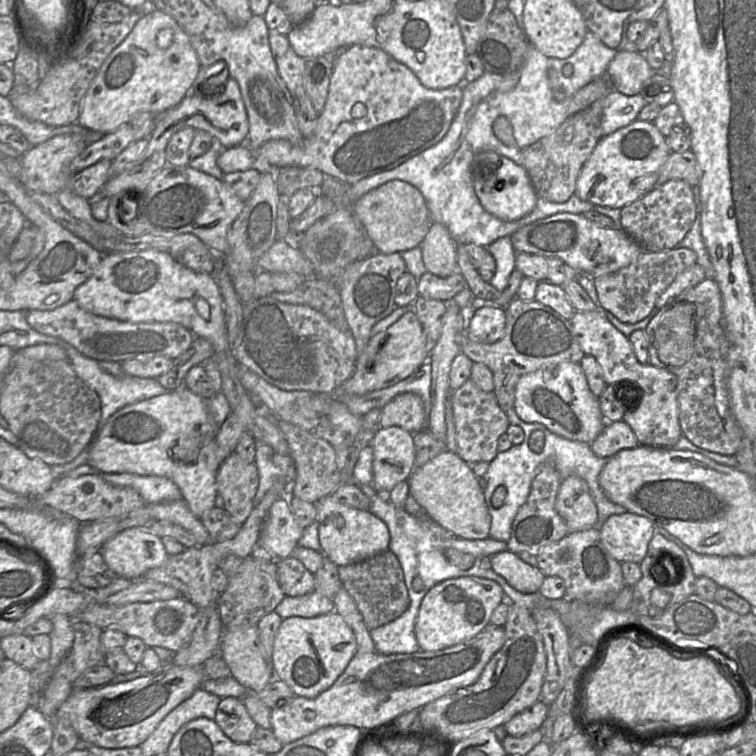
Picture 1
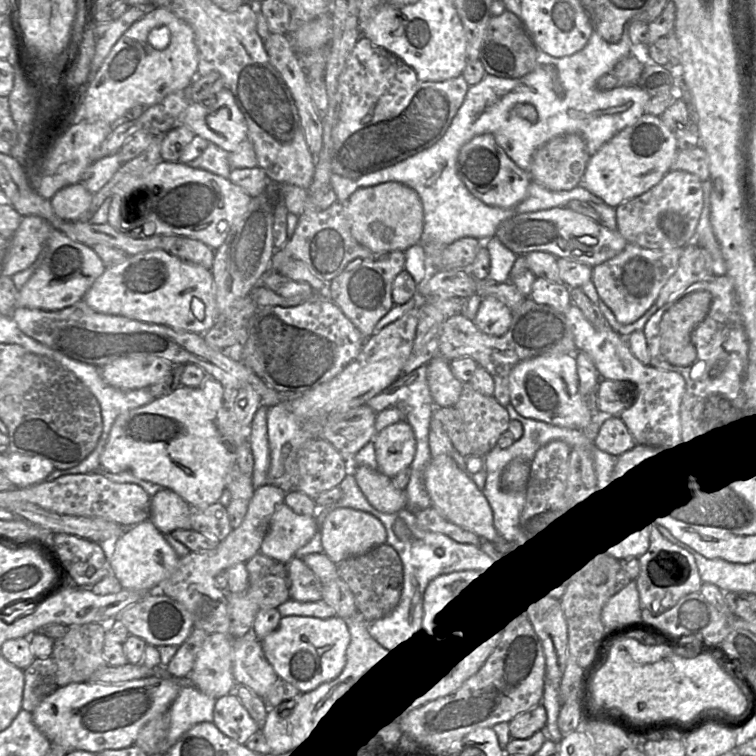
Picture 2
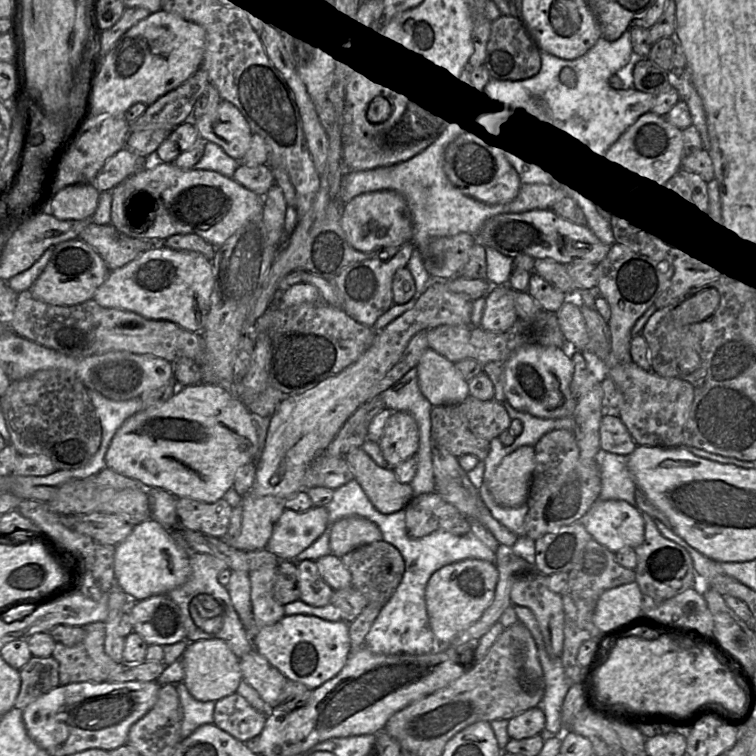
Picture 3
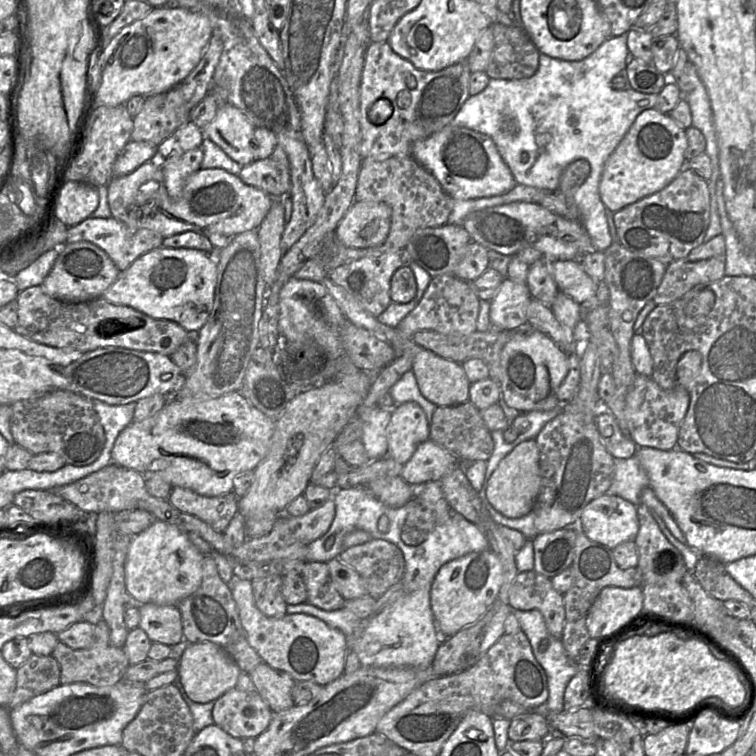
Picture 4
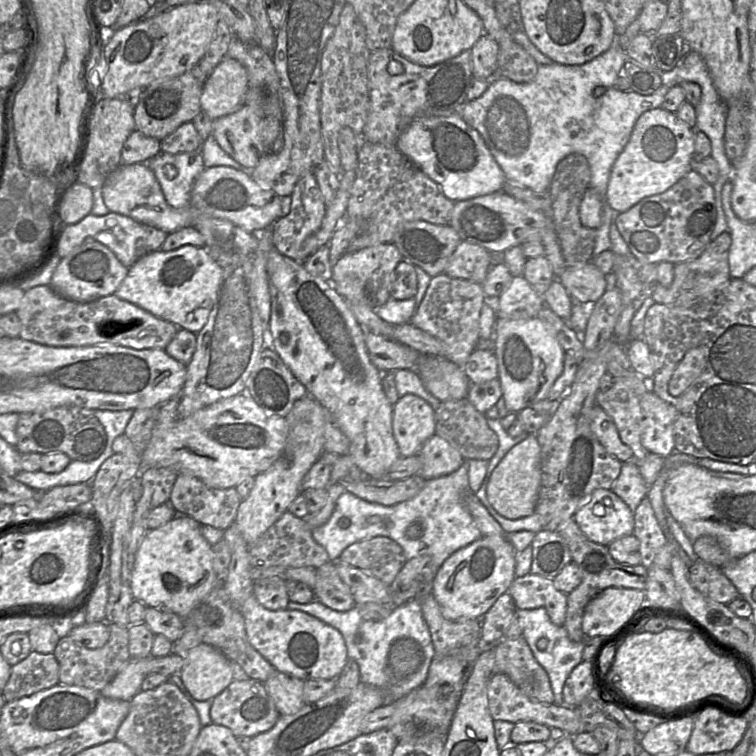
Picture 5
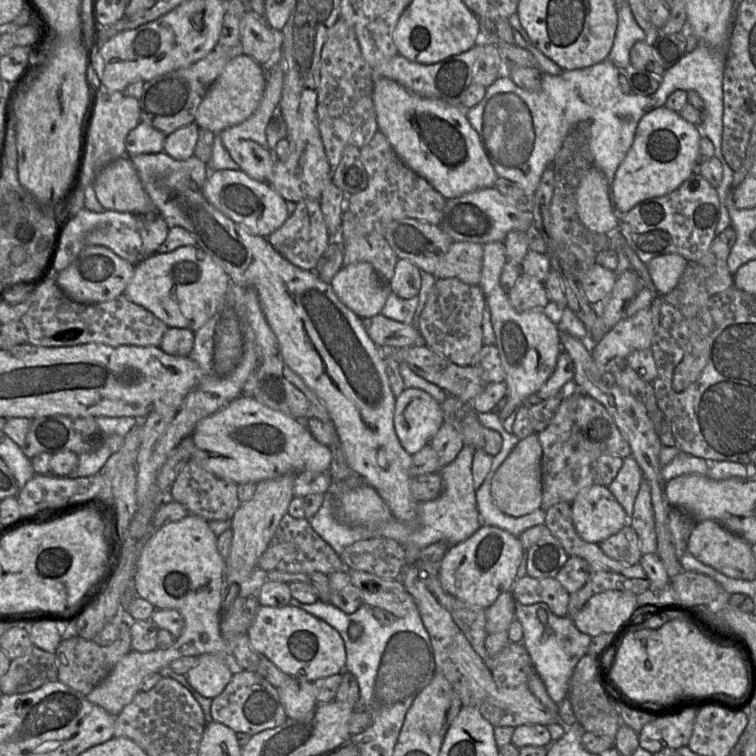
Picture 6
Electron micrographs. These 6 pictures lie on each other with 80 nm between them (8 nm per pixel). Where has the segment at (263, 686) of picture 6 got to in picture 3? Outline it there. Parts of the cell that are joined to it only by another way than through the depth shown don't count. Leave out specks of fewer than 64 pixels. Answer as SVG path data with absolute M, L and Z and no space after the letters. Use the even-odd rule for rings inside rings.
M235 692L215 702L213 717L213 724L245 743L260 735L267 713L257 711Z

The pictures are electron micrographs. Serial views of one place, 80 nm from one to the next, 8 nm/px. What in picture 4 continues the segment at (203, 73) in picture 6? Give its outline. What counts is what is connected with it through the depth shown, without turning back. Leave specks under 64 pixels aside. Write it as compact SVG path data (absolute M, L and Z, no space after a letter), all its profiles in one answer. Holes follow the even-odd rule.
M166 93L145 98L142 110L133 118L130 139L160 145L190 120L190 110L167 102Z

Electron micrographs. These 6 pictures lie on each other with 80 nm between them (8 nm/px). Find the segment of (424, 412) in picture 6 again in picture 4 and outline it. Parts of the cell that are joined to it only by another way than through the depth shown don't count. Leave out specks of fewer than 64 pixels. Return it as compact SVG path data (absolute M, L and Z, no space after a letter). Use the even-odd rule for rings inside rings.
M415 402L395 405L386 428L388 457L404 465L415 453L418 446L430 438L430 423L423 409Z

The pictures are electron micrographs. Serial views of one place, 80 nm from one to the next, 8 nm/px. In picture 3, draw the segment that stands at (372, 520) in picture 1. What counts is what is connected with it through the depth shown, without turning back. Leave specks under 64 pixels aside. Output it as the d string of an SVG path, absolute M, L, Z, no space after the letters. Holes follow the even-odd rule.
M351 516L333 524L329 544L331 554L341 558L360 546L381 540L382 533L376 524L365 518Z

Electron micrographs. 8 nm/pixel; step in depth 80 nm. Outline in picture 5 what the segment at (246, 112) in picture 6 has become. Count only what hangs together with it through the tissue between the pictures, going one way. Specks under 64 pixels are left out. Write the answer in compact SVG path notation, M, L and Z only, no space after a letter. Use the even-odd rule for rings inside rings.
M225 56L205 81L200 109L213 121L235 113L244 105L247 91L246 69Z

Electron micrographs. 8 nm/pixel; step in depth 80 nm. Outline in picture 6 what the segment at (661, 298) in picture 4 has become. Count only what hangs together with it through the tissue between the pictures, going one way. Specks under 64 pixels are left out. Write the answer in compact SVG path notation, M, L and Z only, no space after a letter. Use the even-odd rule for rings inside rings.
M728 226L713 240L708 251L697 261L688 261L676 287L662 299L675 307L687 320L697 316L701 308L715 294L720 293L734 285L732 273L728 269L727 259L736 241L736 232Z

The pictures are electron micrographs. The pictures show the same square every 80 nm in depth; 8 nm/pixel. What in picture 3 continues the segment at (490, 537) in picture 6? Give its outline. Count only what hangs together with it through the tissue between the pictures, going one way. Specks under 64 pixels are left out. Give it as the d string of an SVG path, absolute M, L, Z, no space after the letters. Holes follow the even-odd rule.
M467 559L446 565L431 576L425 602L430 628L441 647L449 646L452 640L480 619L494 599L499 573L495 564Z

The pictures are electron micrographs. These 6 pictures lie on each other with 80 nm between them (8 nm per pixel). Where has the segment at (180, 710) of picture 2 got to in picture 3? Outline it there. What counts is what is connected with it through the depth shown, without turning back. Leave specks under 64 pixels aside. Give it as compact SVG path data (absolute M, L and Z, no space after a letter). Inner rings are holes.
M182 682L175 684L183 709L181 725L181 740L192 734L198 727L204 724L212 724L214 721L214 701L201 702L196 700Z

